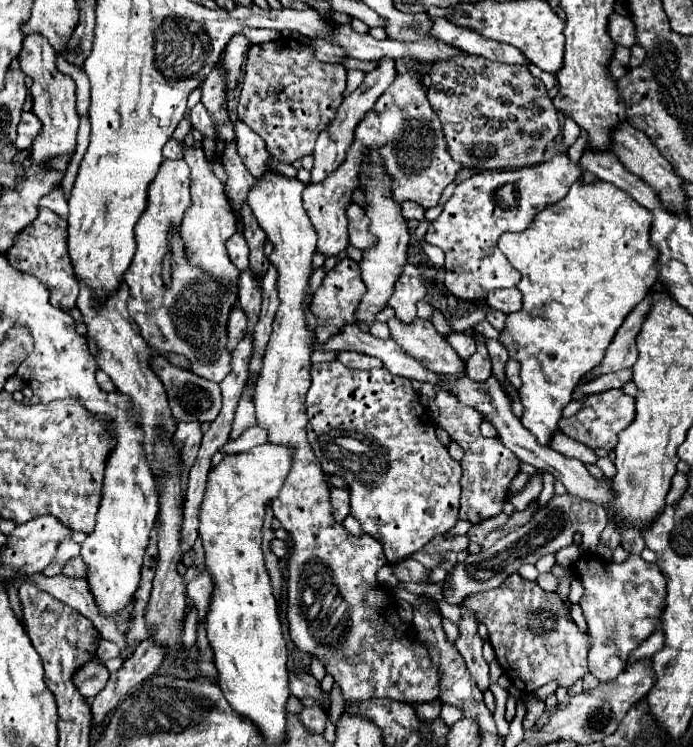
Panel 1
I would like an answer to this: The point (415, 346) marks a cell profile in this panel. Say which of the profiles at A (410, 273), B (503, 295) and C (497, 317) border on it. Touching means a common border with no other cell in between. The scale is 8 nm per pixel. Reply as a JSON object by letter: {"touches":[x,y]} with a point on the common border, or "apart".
{"A":{"touches":[404,320]},"B":"apart","C":"apart"}

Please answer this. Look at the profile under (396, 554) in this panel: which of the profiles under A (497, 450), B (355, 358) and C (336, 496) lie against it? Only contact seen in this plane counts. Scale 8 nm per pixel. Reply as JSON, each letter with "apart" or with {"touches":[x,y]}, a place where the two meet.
{"A":{"touches":[460,490]},"B":{"touches":[357,368]},"C":{"touches":[348,500]}}

